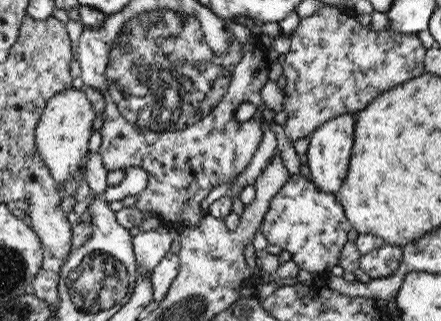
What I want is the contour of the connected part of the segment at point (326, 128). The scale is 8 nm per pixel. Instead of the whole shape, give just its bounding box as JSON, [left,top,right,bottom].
[306,113,356,193]

